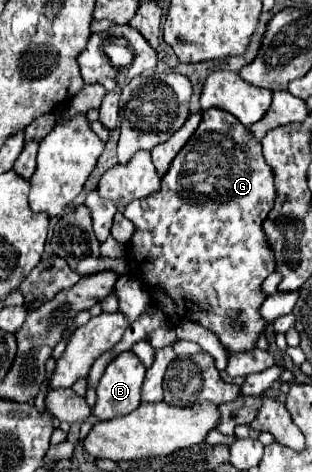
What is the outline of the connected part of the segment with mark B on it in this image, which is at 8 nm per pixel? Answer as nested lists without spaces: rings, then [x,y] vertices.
[[[131,351],[119,355],[105,369],[97,385],[97,401],[93,415],[99,421],[131,413],[141,403],[141,383],[145,379],[145,367]]]

